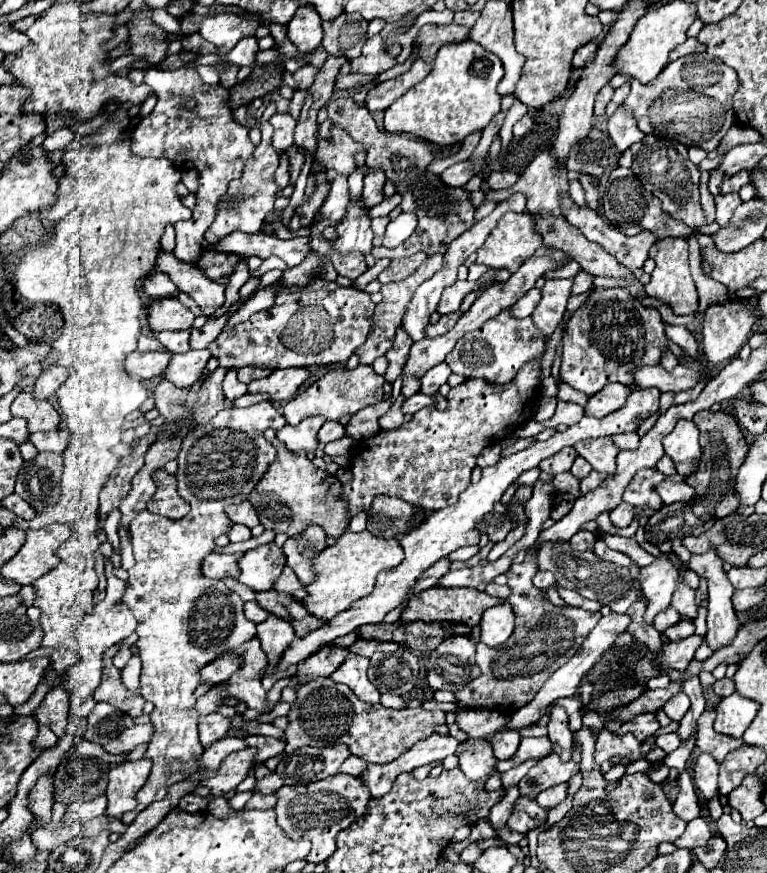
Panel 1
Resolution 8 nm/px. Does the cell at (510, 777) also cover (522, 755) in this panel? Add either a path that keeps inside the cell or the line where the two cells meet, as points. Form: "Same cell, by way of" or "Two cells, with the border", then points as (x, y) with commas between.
Two cells, with the border (501, 773), (508, 772), (509, 770), (512, 770), (513, 768), (520, 766), (522, 763), (525, 763), (528, 759), (538, 759)

